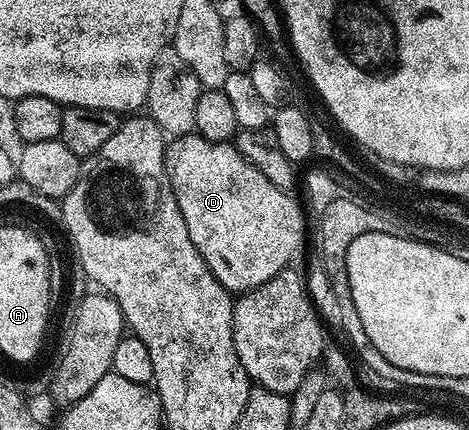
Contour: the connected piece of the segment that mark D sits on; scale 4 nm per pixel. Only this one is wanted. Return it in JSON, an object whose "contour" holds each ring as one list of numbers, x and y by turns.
{"contour":[[198,133,178,135,166,146,165,164,167,165,169,180,173,186,173,192,177,198,179,213,183,213,183,221,187,221,187,233,191,237,195,249,199,249,203,261,207,261,211,273,227,290,229,290,229,292,244,293,246,291,254,291,259,285,271,281,271,277,275,277,281,271,286,270,286,268,292,264,293,259,299,255,307,239,306,216,303,214,303,211,301,215,300,209,297,208,296,201,292,199,294,196,288,191,275,189,275,185,271,185,271,181,267,181,267,177,263,177,263,173,259,173,259,169,255,169,255,165,251,165,237,152,236,146,234,146,232,142,213,143,211,140,203,138]]}

